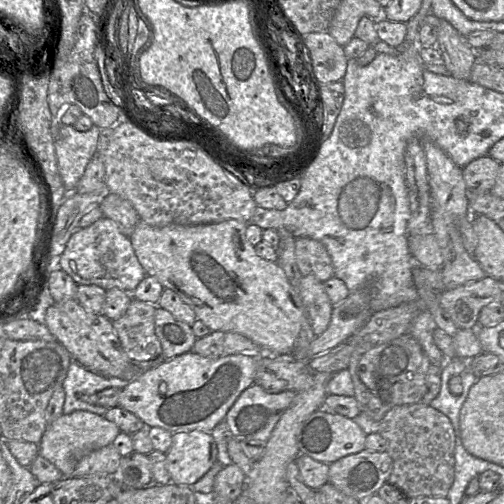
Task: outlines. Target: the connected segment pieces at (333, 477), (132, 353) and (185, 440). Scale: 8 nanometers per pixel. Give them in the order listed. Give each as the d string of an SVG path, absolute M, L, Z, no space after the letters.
M365 449L329 464L329 483L342 493L365 501L388 482L392 465L386 451Z
M132 299L122 317L112 321L121 346L138 369L152 368L165 361L155 334L156 305Z
M193 430L172 434L172 444L166 453L166 468L171 483L191 486L202 478L217 461L217 445L210 432Z

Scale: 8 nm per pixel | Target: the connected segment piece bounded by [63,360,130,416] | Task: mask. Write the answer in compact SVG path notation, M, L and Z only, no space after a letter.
M72 360L63 382L65 391L63 414L83 410L104 416L108 408L87 403L81 400L81 396L91 395L110 387L123 388L129 381L127 379L104 377L86 369L77 361Z

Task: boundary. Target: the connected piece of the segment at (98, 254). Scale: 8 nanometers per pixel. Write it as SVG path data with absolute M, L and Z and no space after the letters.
M106 217L75 232L66 244L58 266L54 268L61 268L78 285L98 285L105 290L119 288L130 294L146 276L130 238L123 235L116 224Z

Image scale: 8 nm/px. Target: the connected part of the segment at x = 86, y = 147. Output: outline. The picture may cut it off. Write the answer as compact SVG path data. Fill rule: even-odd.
M63 125L60 127L54 145L59 172L67 193L75 192L76 186L84 174L88 163L95 156L100 132L101 129L95 125L86 132L77 131L73 125Z

